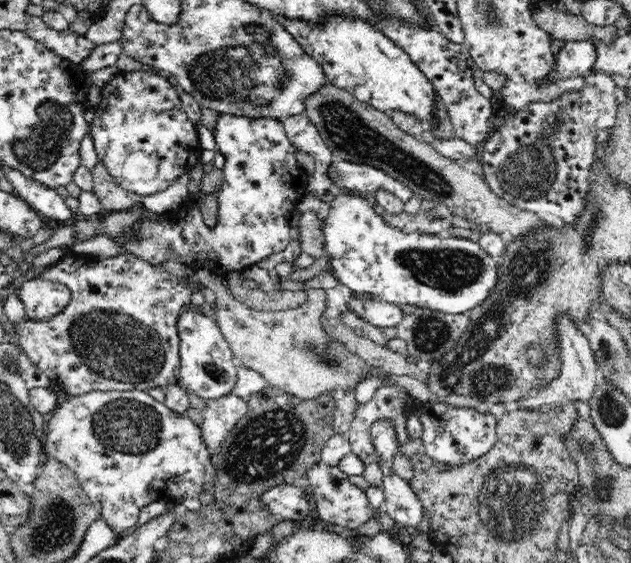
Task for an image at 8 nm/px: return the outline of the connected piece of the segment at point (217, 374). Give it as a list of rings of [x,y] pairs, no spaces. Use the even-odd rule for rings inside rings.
[[[189,304],[189,312],[180,318],[179,382],[206,402],[216,401],[235,392],[239,364],[218,324],[214,323],[215,317],[201,315],[196,308]]]

